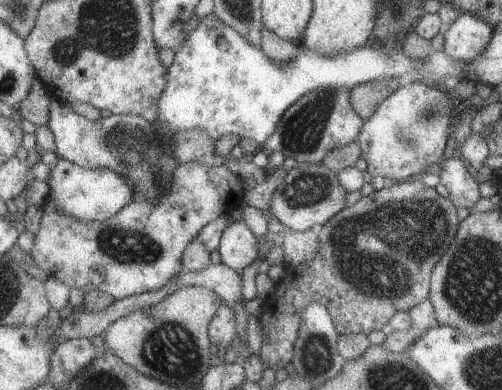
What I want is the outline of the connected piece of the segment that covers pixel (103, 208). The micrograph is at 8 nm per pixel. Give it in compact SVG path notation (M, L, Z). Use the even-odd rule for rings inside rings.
M58 156L55 165L49 169L47 185L49 193L45 201L50 201L63 214L83 222L107 220L123 205L135 199L131 186L115 171L108 168L83 168Z

